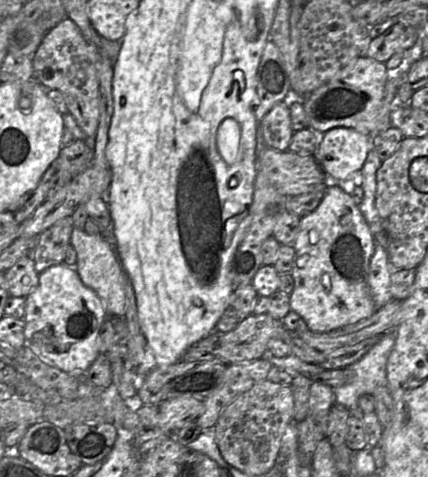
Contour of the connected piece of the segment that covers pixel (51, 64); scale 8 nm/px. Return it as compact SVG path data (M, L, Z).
M68 17L43 37L33 58L35 78L47 89L63 93L69 112L87 136L96 135L99 123L98 48L88 42L78 26Z

